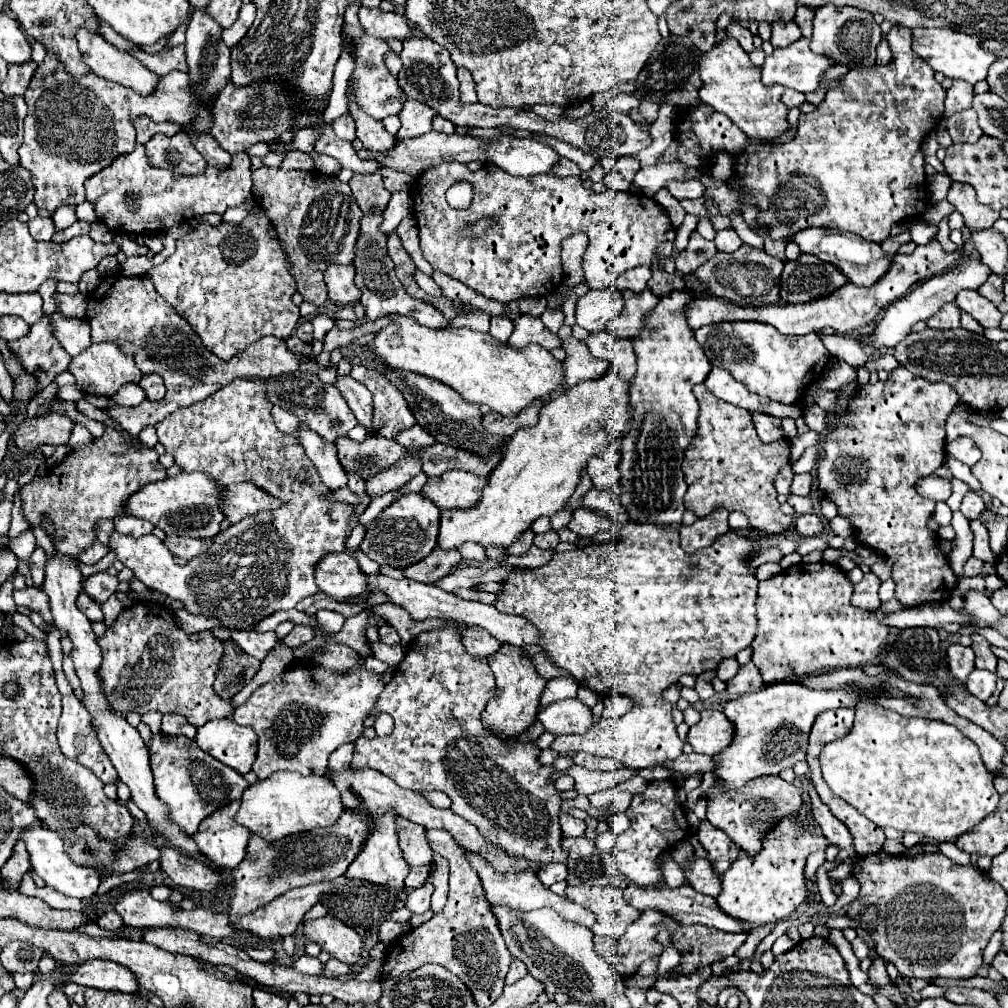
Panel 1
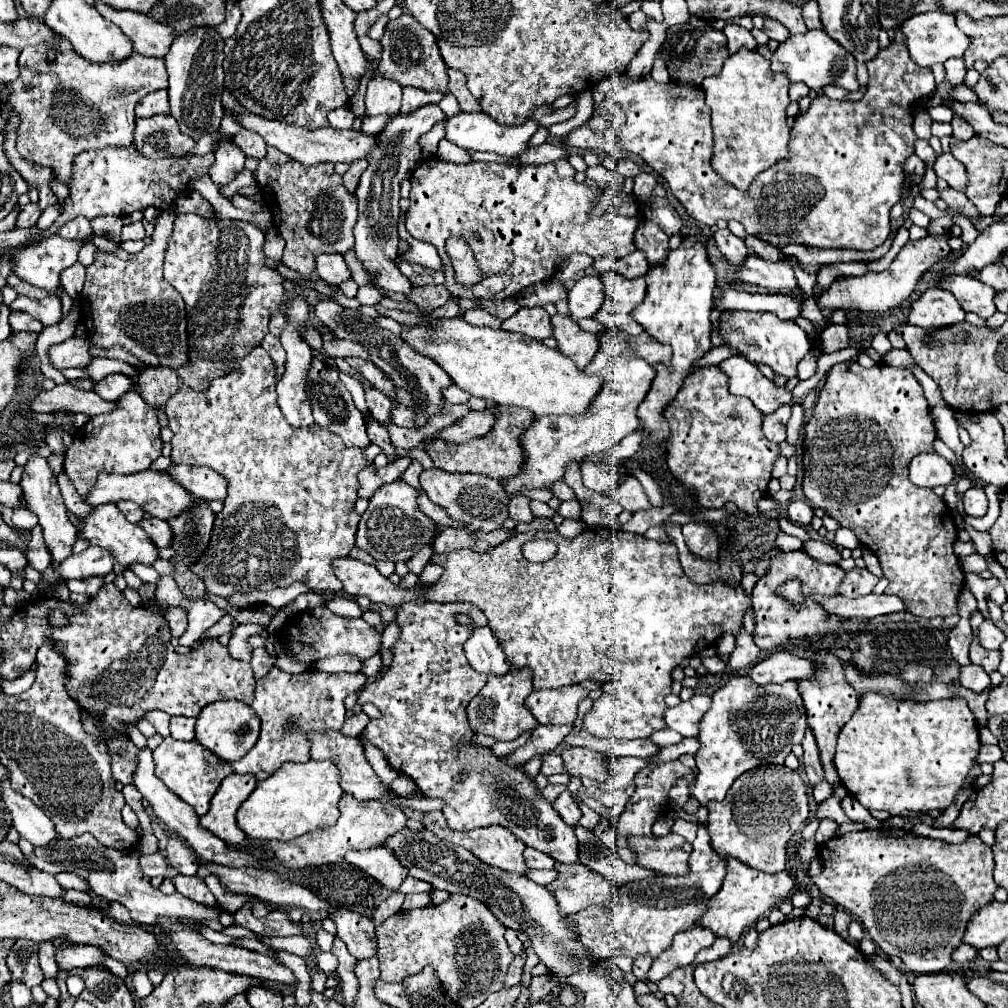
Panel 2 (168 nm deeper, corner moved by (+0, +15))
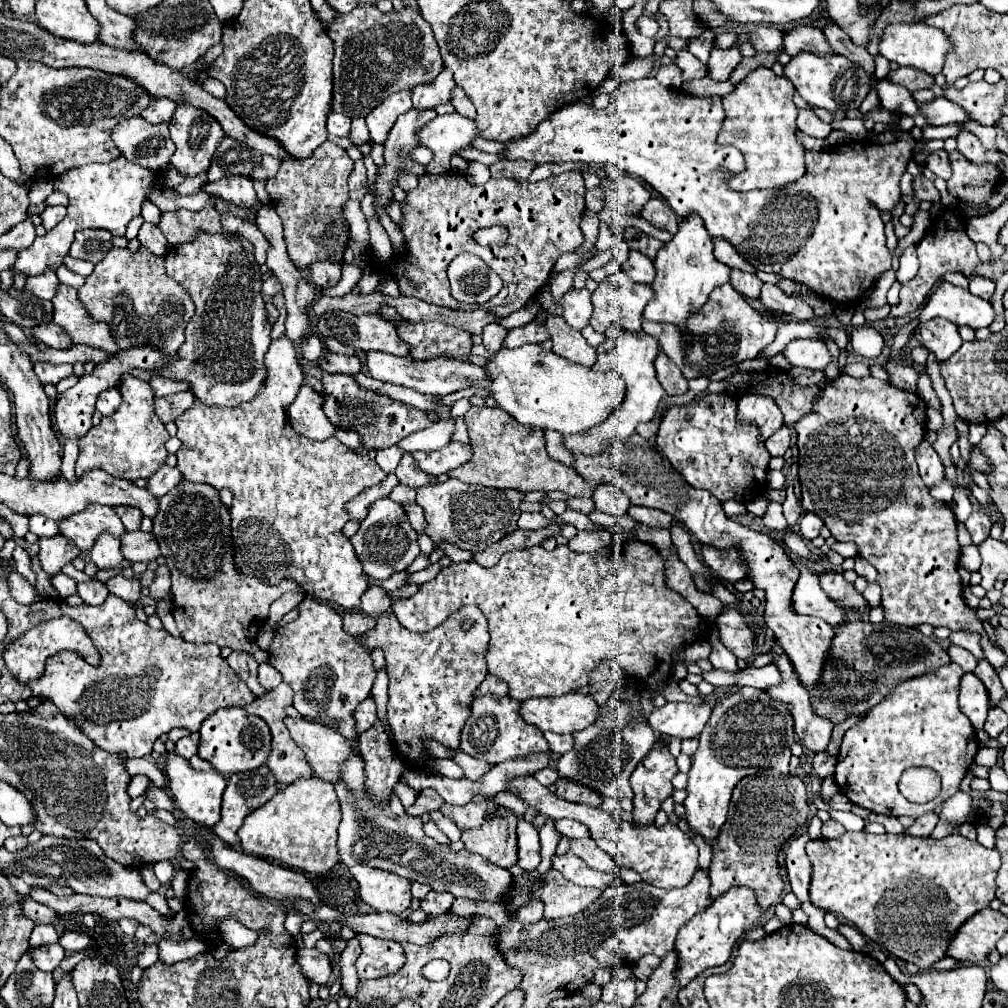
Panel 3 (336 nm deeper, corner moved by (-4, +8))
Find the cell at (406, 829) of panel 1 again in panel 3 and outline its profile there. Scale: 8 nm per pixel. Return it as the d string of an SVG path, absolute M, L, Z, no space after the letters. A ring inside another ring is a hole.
M376 720L370 730L360 734L358 748L366 762L366 796L370 796L370 800L378 806L388 804L392 788L398 784L406 766L396 758L398 754L390 746L380 720Z

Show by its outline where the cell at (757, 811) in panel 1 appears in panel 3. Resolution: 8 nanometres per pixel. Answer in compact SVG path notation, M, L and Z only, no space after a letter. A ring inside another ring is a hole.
M754 774L734 788L726 824L720 828L712 848L710 894L718 898L732 886L748 886L756 892L764 908L782 902L784 878L778 866L778 852L808 822L808 790L800 776L792 774Z

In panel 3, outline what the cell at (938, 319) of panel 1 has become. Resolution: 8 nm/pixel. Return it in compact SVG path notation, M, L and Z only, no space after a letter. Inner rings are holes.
M934 318L934 320L922 322L914 330L914 336L922 346L934 352L938 360L950 358L962 344L962 338L958 334L958 324L946 318Z

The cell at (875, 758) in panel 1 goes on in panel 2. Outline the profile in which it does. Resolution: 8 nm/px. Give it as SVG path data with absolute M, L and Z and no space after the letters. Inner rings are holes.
M866 693L860 699L860 705L856 709L856 713L852 715L852 719L842 727L840 735L838 735L838 745L836 745L836 755L834 755L834 767L838 771L838 777L842 781L842 785L848 789L848 793L852 797L856 797L868 811L888 811L890 815L900 815L904 811L910 813L926 813L932 809L946 809L958 791L962 791L962 783L968 777L968 771L972 767L972 761L976 761L980 749L980 739L978 739L978 725L976 719L972 715L972 711L968 709L966 701L962 697L952 697L952 699L940 699L940 701L926 701L926 703L918 703L918 701L896 701L896 699L886 699L878 693Z

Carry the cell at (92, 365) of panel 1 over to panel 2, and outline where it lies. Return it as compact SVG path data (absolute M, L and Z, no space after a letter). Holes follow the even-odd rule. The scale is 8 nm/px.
M72 337L60 345L52 345L48 349L48 359L52 367L56 369L68 369L68 367L86 367L92 357L88 353L90 341L82 337Z

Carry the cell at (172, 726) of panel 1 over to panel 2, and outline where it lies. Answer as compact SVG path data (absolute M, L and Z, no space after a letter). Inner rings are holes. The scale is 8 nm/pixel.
M172 717L170 729L172 729L174 739L180 739L180 741L192 741L194 739L194 719Z

